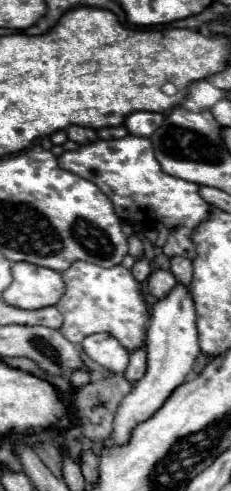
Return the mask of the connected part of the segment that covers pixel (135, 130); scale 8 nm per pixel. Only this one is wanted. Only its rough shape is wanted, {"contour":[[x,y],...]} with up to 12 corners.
{"contour":[[132,112],[124,126],[132,136],[152,136],[164,114]]}

